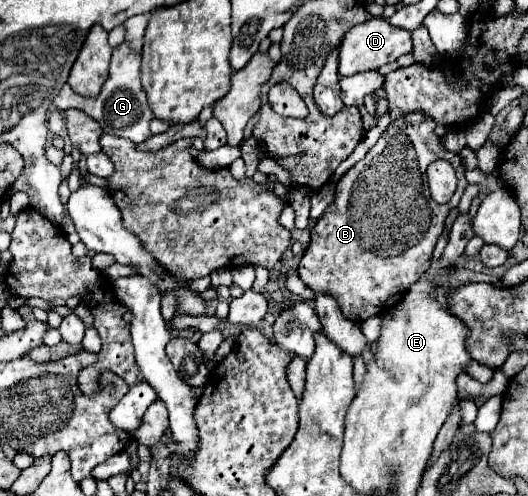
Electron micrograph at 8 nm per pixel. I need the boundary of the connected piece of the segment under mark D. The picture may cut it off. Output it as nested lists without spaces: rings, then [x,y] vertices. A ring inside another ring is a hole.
[[[374,17],[368,19],[356,27],[352,27],[346,35],[344,41],[340,45],[340,67],[338,73],[344,77],[348,75],[356,75],[362,71],[378,71],[382,65],[394,63],[398,57],[406,55],[412,51],[412,37],[408,31],[398,29],[394,25],[390,25],[384,17]]]

